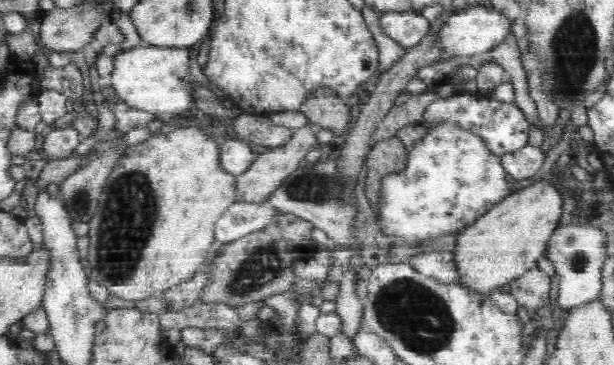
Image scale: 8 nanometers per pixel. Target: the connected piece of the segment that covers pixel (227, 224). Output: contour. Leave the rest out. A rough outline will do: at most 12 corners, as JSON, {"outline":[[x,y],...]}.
{"outline":[[235,201],[216,221],[215,244],[266,228],[268,201]]}

